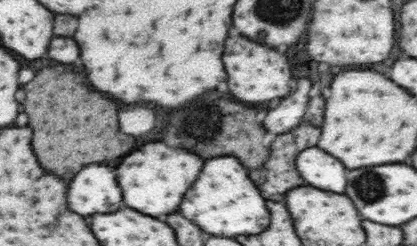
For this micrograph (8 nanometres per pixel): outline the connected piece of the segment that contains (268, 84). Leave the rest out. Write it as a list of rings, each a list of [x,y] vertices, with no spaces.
[[[228,37],[228,49],[224,49],[224,65],[228,65],[228,81],[226,81],[228,91],[238,101],[264,103],[264,101],[280,99],[290,91],[288,81],[292,73],[284,55],[278,55],[276,51],[252,43],[244,37]]]

